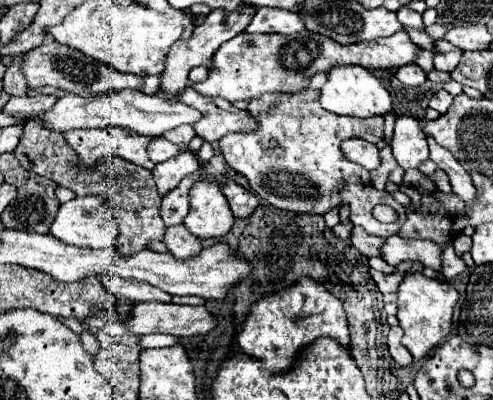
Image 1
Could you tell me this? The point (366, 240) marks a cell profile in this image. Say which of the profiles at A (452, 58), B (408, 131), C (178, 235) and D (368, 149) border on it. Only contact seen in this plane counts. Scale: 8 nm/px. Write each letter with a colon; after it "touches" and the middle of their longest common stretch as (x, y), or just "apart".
A: apart
B: apart
C: apart
D: apart

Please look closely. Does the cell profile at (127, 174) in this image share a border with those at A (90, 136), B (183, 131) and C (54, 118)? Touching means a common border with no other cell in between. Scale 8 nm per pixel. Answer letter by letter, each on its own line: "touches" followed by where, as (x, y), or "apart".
A: touches (109, 158)
B: apart
C: touches (48, 127)

